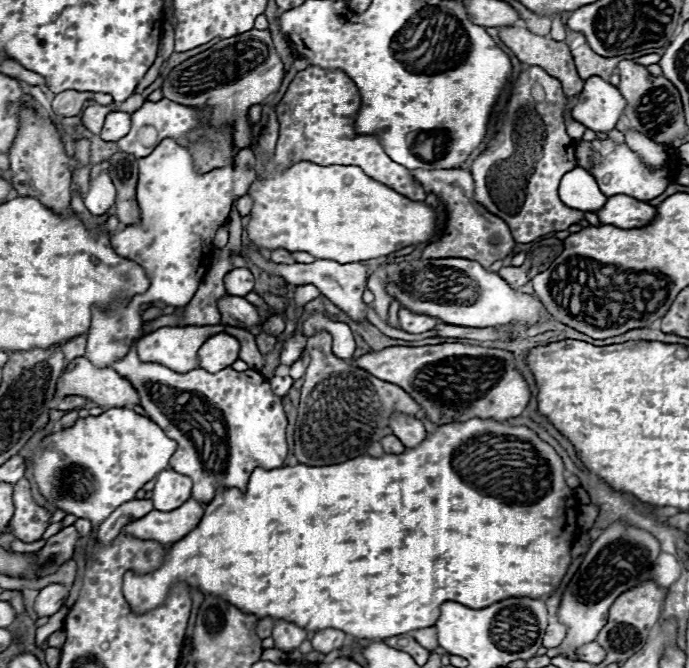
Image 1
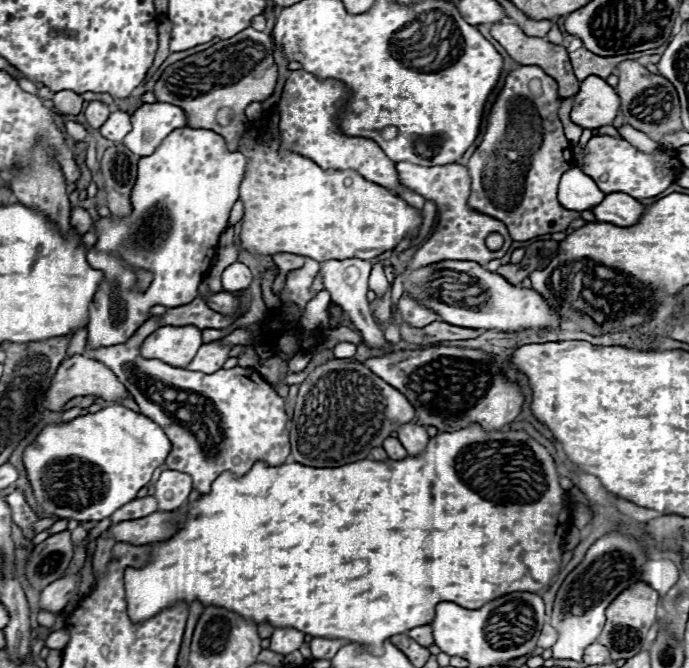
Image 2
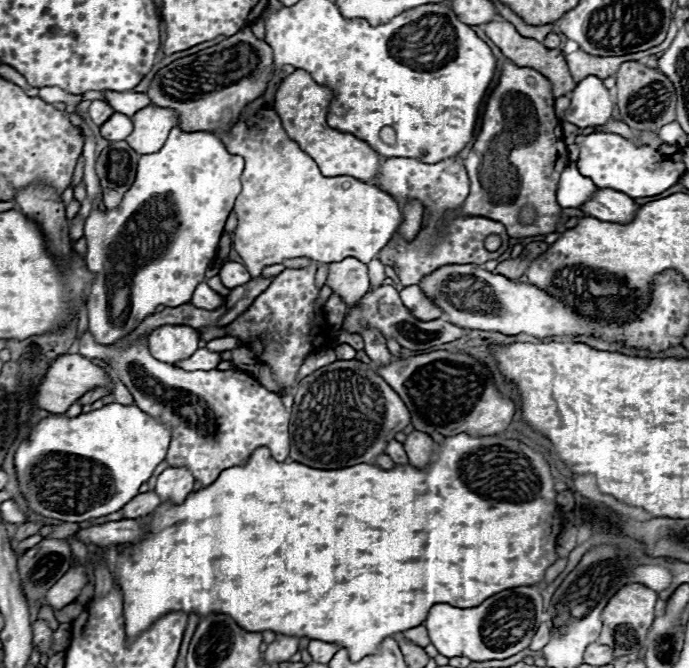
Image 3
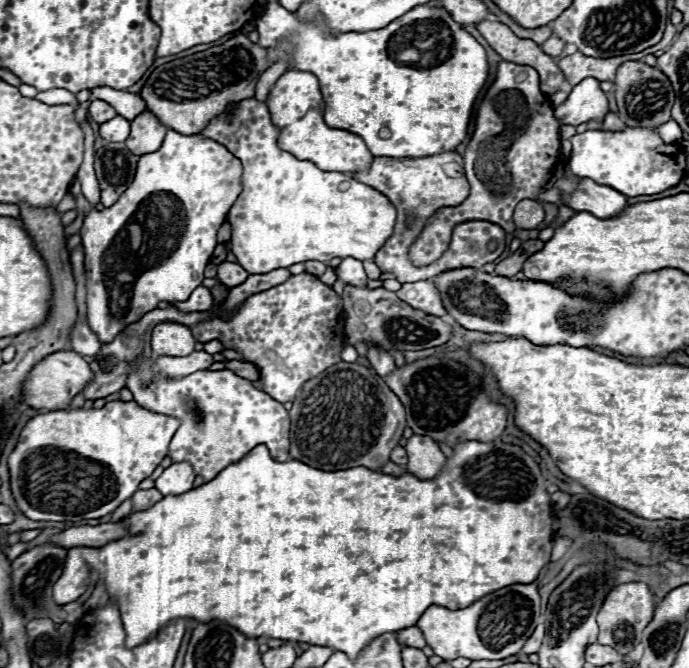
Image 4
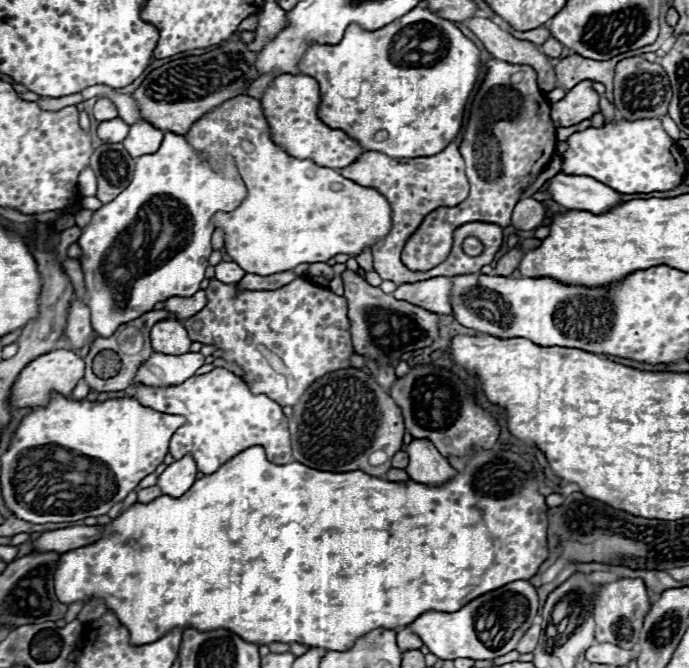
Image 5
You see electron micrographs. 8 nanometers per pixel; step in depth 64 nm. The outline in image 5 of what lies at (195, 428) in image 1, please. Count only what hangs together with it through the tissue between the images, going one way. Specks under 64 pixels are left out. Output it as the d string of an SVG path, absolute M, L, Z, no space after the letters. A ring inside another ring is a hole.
M72 300L70 314L68 314L68 324L66 324L66 336L72 342L74 350L80 350L84 344L92 346L96 340L96 334L90 326L90 312L88 306L80 300ZM216 368L212 372L192 376L190 380L186 380L174 388L150 388L146 384L132 384L132 388L134 388L134 398L142 406L186 418L186 424L182 424L175 433L178 438L172 437L170 440L169 453L174 458L182 458L182 456L190 454L196 460L198 472L202 472L204 476L214 474L218 468L222 468L222 464L226 464L226 460L234 458L236 454L244 452L250 446L264 446L268 460L274 464L288 464L292 460L290 436L288 436L288 418L284 416L282 406L274 404L274 400L270 400L268 396L252 394L250 388L246 388L246 384L242 384L242 380L238 376L234 376L232 372L228 372L224 368Z

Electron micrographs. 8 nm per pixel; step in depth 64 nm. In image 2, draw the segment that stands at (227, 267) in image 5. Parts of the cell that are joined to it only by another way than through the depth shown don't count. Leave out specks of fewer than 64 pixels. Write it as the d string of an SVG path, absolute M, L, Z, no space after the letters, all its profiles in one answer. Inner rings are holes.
M234 262L232 266L228 266L222 274L222 286L226 292L238 294L238 292L250 288L250 284L252 284L252 272L240 262Z

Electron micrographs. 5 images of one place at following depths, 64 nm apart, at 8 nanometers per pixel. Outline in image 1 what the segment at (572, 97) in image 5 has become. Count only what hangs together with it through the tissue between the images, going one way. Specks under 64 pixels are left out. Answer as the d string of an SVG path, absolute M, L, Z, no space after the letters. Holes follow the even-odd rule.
M592 76L584 82L578 104L572 108L572 118L594 132L610 132L616 128L626 110L626 98L610 82Z

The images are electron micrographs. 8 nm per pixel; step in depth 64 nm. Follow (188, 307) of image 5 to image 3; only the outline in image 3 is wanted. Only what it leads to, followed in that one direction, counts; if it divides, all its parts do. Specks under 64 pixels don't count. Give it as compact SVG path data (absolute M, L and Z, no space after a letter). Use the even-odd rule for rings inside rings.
M206 282L198 284L192 296L192 304L198 308L206 308L206 310L214 310L214 308L222 308L226 306L226 296L214 292Z

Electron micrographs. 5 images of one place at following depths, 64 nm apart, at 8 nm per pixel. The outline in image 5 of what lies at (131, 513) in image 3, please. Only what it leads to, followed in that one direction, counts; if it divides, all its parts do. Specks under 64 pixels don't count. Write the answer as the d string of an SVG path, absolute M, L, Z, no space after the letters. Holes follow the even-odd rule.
M150 486L150 488L144 488L144 490L138 492L138 502L140 502L140 504L148 504L148 502L156 500L158 496L162 496L160 488L158 488L158 486Z

